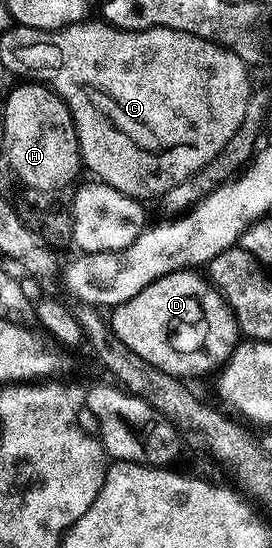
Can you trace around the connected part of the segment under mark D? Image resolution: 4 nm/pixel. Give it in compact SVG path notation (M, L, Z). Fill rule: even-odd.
M191 267L149 283L145 291L137 291L133 299L114 306L110 313L115 337L129 351L141 355L145 363L174 377L192 379L202 373L214 374L226 365L241 340L239 324L227 301L202 272Z

